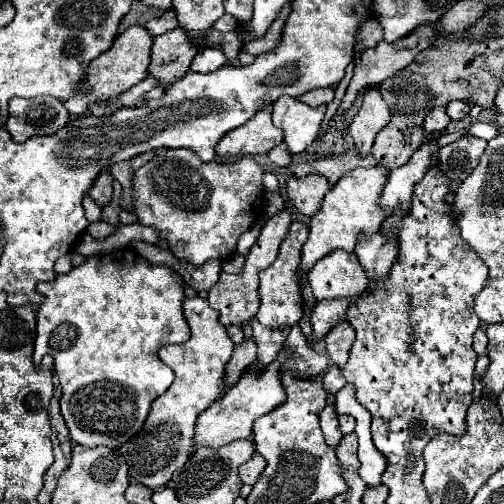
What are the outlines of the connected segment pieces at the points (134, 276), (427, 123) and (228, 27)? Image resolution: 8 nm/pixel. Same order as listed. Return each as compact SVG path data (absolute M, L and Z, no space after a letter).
M130 250L122 252L112 252L106 256L90 256L82 266L72 268L68 274L60 274L56 276L54 282L46 282L46 284L38 284L38 292L44 296L44 302L38 308L38 326L36 326L36 342L34 342L34 362L42 360L46 354L50 354L54 358L54 370L60 378L62 384L62 398L60 398L60 412L64 416L64 422L70 430L70 438L86 448L96 448L96 446L106 446L106 448L120 448L122 444L126 444L134 434L140 432L152 402L164 394L164 390L174 382L174 372L158 358L158 348L172 344L172 342L186 342L190 338L190 328L188 322L184 320L184 312L182 312L182 300L184 300L184 290L182 290L182 278L170 270L168 266L154 266L150 262L146 262L142 256L132 254Z
M434 108L426 116L426 120L424 120L422 126L424 126L426 134L434 134L434 132L442 132L448 124L450 124L450 120L448 120L448 114L444 112L444 108Z
M225 13L219 20L214 23L213 26L218 31L226 33L234 31L237 27L237 22L234 18L232 18L232 16Z

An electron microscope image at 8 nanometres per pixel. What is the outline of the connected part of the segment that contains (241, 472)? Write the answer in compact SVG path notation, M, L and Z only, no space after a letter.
M254 452L252 458L238 468L238 476L240 476L242 484L254 484L264 468L266 468L266 460L258 452Z

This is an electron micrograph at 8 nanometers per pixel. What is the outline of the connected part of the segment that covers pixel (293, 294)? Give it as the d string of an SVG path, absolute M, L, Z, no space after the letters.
M292 222L290 230L280 244L280 254L276 262L260 272L260 296L262 296L262 306L260 312L257 312L256 318L268 326L268 328L290 328L294 326L302 314L304 314L304 298L298 282L298 264L300 264L300 250L302 244L308 240L308 226L302 222Z

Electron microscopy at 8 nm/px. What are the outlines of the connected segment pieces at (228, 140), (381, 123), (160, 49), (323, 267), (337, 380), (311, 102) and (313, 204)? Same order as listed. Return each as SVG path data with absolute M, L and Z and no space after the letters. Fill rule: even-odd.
M266 106L244 126L228 132L218 142L216 154L220 162L232 162L232 158L238 156L268 154L274 146L282 142L282 138L284 134L280 132L280 128L274 128L272 124L272 106Z
M372 86L364 94L362 108L354 116L350 124L350 136L354 138L356 150L366 156L374 144L376 134L390 122L392 112L390 106L384 102L378 86Z
M180 28L156 36L152 44L148 74L158 80L158 86L168 86L188 72L188 66L196 52L198 48L192 48L192 44L188 44L188 36L184 36Z
M334 250L308 272L308 284L318 302L354 298L366 290L368 276L354 252Z
M330 366L322 378L322 386L328 394L336 394L342 386L346 384L344 376L340 376L340 368L338 366Z
M320 88L320 90L312 90L312 92L306 92L298 98L300 102L308 104L308 106L326 106L334 100L334 90L332 88Z
M290 176L286 182L286 196L290 204L304 216L314 216L320 210L324 194L330 190L328 180L324 176Z

